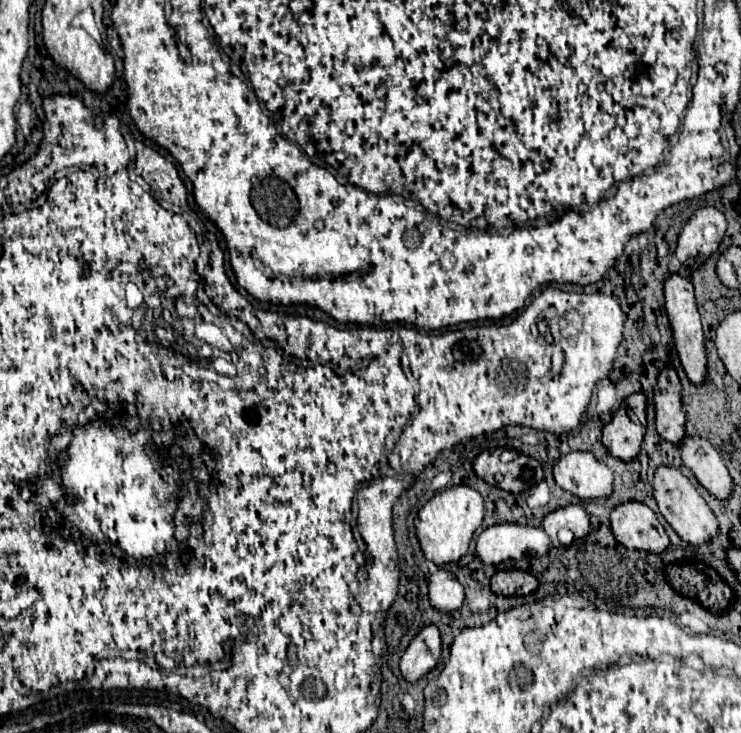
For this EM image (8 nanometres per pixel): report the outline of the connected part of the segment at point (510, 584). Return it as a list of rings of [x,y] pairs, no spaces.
[[[500,570],[492,576],[490,584],[498,596],[526,596],[540,586],[538,580],[524,570]]]

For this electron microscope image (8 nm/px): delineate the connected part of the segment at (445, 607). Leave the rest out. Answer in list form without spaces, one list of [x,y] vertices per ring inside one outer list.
[[[438,570],[436,574],[432,574],[428,588],[430,588],[430,604],[436,610],[452,612],[458,610],[464,602],[464,588],[458,582],[458,578],[448,570]]]

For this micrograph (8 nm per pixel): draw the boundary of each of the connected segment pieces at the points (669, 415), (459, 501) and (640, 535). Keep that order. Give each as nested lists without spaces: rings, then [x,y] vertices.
[[[664,368],[660,372],[654,388],[654,404],[658,434],[664,440],[680,446],[686,436],[686,416],[682,412],[680,380],[672,368]]]
[[[460,484],[438,492],[418,512],[418,518],[416,518],[416,536],[420,540],[426,560],[440,566],[440,564],[458,562],[460,558],[464,558],[472,542],[472,536],[482,524],[482,520],[484,520],[484,500],[474,488]]]
[[[620,504],[612,510],[612,534],[628,550],[662,554],[670,538],[646,504]]]

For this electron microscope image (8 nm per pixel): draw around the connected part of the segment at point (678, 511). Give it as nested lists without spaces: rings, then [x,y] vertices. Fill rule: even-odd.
[[[670,466],[658,468],[658,472],[654,474],[654,498],[656,498],[658,510],[662,512],[666,522],[676,530],[676,534],[684,542],[700,546],[700,544],[710,542],[716,536],[718,520],[716,520],[714,512],[708,508],[704,498],[698,494],[698,490],[692,486],[692,482],[678,468],[670,468]]]

